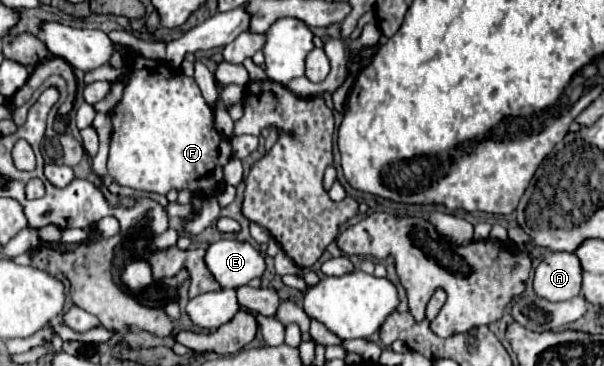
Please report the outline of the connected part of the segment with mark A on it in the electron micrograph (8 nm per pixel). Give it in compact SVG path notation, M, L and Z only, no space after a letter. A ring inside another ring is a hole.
M550 252L534 272L534 292L550 302L570 300L582 290L582 266L570 252Z

